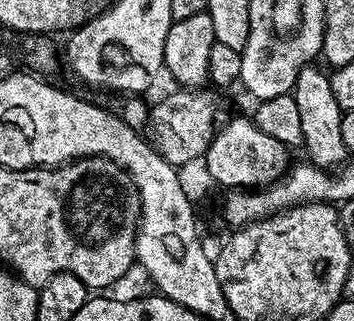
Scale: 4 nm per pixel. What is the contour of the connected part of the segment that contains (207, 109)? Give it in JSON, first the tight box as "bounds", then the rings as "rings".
{"bounds":[148,87,222,167],"rings":[[[178,87],[175,93],[170,93],[167,97],[159,99],[155,105],[151,104],[148,109],[148,130],[149,136],[152,138],[152,144],[158,150],[169,165],[175,167],[183,167],[189,161],[205,158],[206,148],[210,145],[214,134],[220,128],[220,120],[218,116],[222,113],[222,105],[218,102],[218,97],[214,93],[209,93],[206,87]]]}

